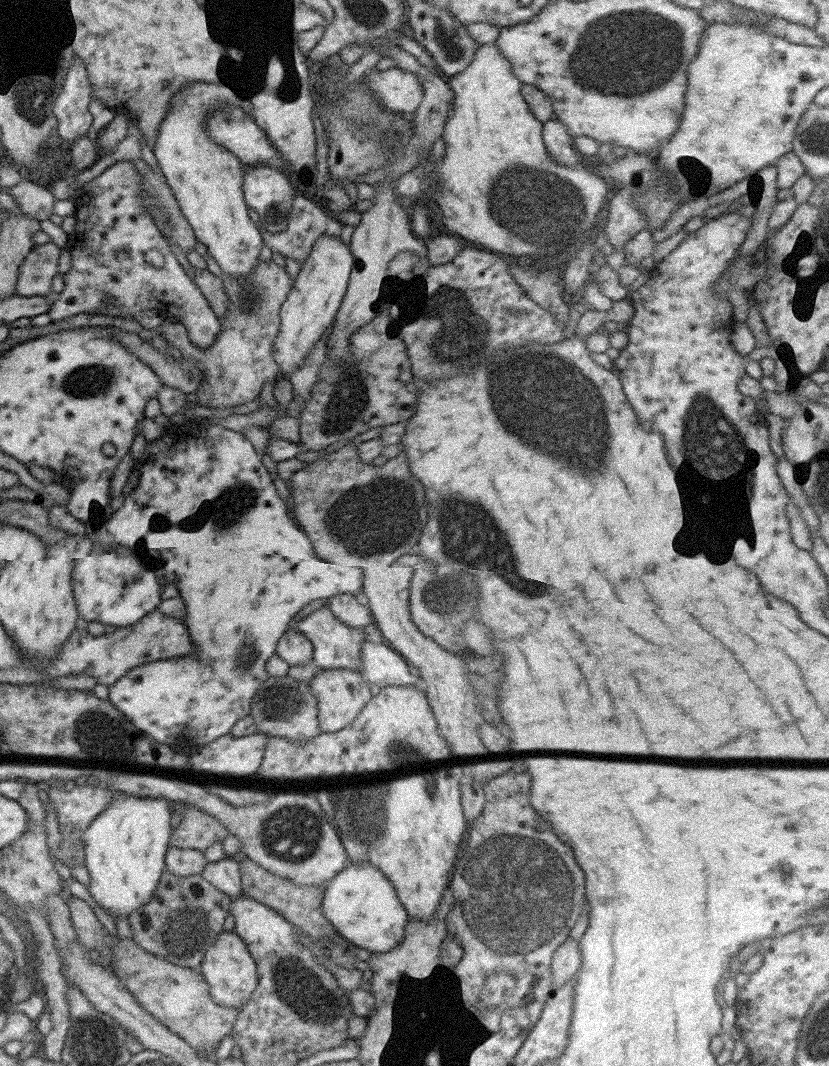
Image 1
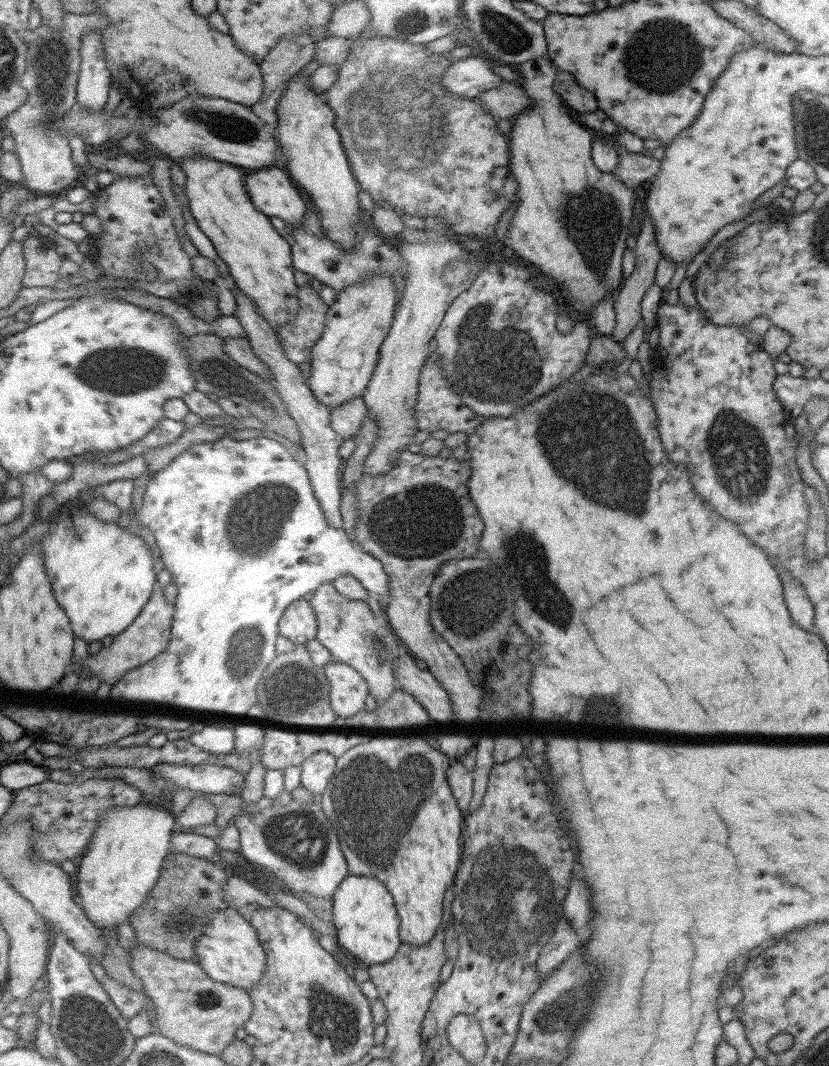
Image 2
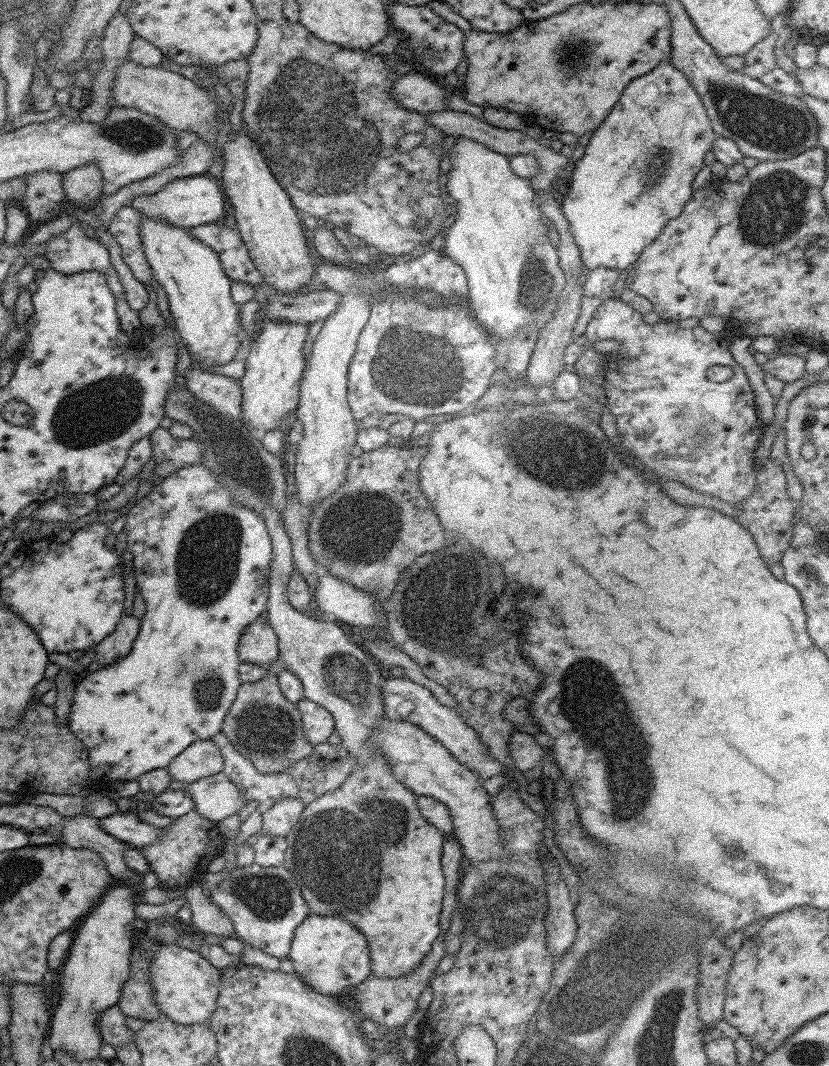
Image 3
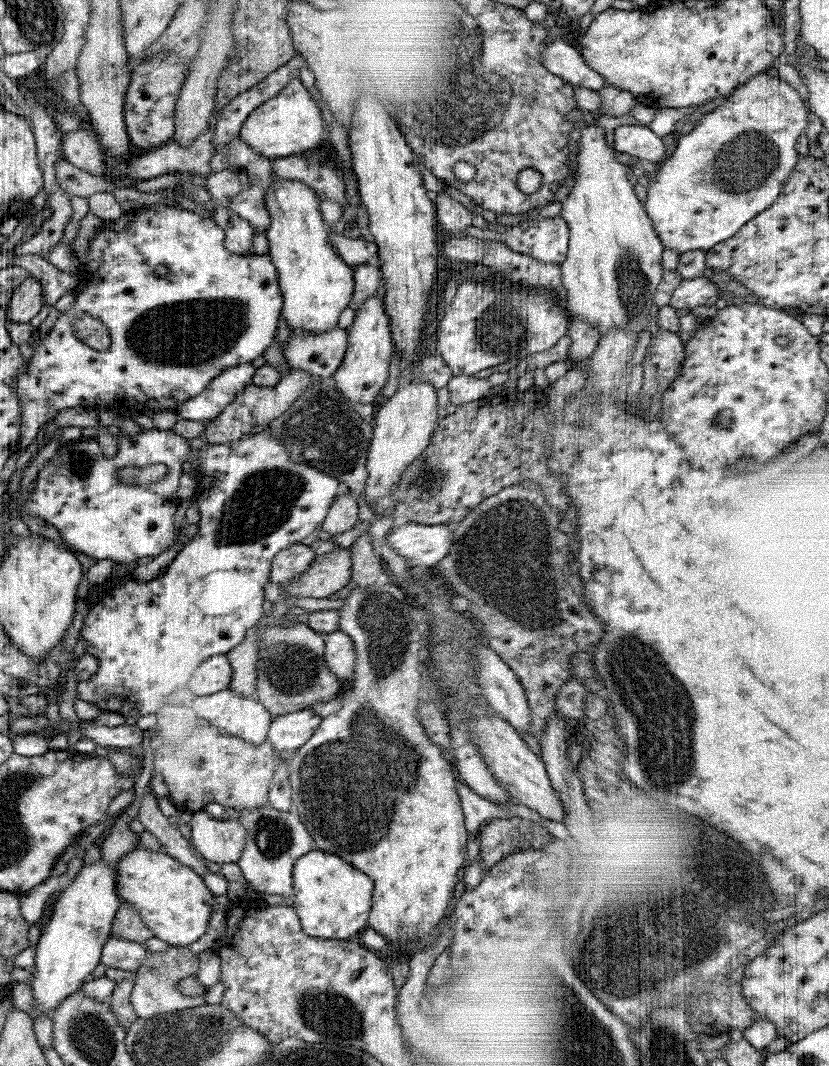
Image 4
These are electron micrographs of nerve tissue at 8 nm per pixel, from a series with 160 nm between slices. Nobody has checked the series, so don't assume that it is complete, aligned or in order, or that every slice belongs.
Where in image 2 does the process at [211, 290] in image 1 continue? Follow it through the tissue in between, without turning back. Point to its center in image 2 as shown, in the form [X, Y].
[320, 441]

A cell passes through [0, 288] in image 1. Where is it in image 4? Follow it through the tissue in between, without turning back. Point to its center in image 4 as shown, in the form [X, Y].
[27, 301]

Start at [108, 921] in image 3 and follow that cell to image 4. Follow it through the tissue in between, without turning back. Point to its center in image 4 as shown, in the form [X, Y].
[70, 950]

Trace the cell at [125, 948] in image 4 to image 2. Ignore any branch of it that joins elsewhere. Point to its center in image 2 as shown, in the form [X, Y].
[51, 892]

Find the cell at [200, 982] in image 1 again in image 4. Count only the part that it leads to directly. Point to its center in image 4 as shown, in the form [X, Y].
[156, 992]

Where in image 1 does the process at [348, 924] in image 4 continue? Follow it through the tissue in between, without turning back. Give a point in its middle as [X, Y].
[362, 905]

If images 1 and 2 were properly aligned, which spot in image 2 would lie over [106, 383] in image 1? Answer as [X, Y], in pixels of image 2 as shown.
[108, 373]

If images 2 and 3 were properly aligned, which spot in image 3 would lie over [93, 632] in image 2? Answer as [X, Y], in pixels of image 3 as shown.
[63, 642]

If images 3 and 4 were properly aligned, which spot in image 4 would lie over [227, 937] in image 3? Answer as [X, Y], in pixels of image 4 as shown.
[228, 864]

